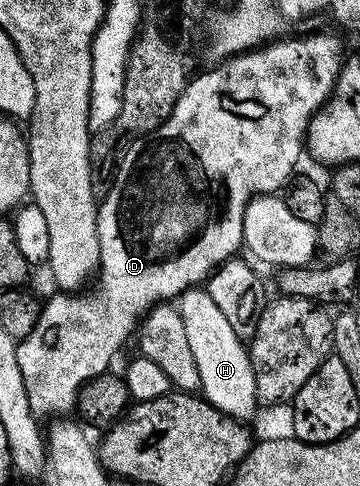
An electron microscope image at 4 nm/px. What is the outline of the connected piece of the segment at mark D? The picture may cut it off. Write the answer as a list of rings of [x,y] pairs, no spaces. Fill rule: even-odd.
[[[306,34],[303,38],[290,38],[287,42],[282,41],[271,40],[261,48],[248,50],[244,54],[235,54],[214,64],[218,66],[204,71],[202,75],[199,73],[197,76],[191,77],[190,81],[186,83],[180,100],[176,100],[170,118],[164,120],[164,124],[157,126],[151,134],[145,134],[142,138],[132,142],[121,155],[116,166],[116,173],[112,178],[114,187],[107,192],[106,199],[101,199],[98,207],[98,269],[96,279],[98,278],[99,284],[102,285],[102,291],[99,292],[98,298],[77,298],[79,295],[74,292],[54,292],[50,299],[45,299],[40,312],[40,320],[36,320],[36,328],[32,328],[32,332],[28,332],[28,336],[17,343],[20,376],[24,380],[26,395],[35,415],[69,415],[66,413],[70,409],[73,411],[78,405],[79,390],[91,378],[107,373],[111,369],[110,361],[113,360],[118,345],[130,333],[130,337],[135,333],[140,317],[145,315],[151,306],[165,303],[167,300],[177,299],[191,287],[197,287],[199,284],[205,283],[223,262],[235,257],[243,249],[244,212],[246,206],[250,203],[250,199],[264,194],[277,195],[286,183],[295,177],[296,169],[294,170],[294,165],[297,164],[298,157],[304,154],[306,130],[310,126],[310,121],[314,118],[314,113],[334,93],[338,73],[342,70],[344,53],[342,54],[341,40],[334,34]]]

